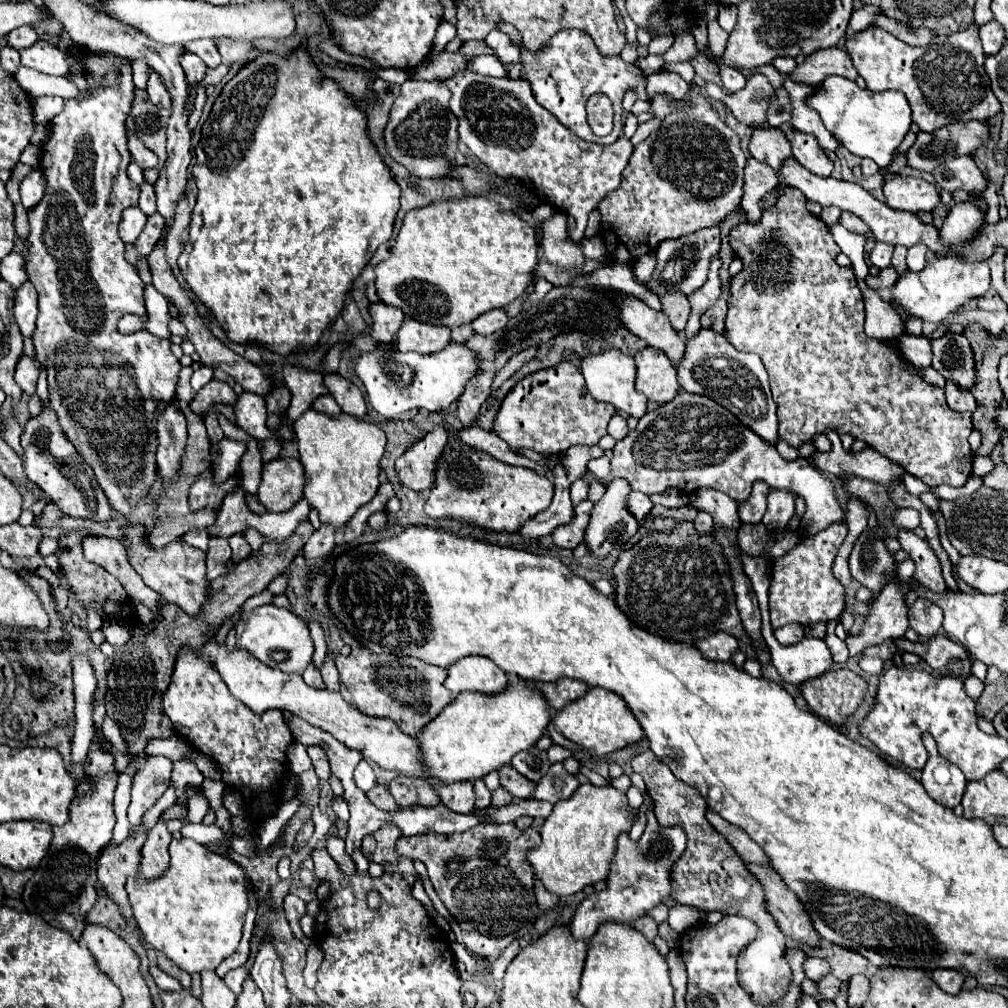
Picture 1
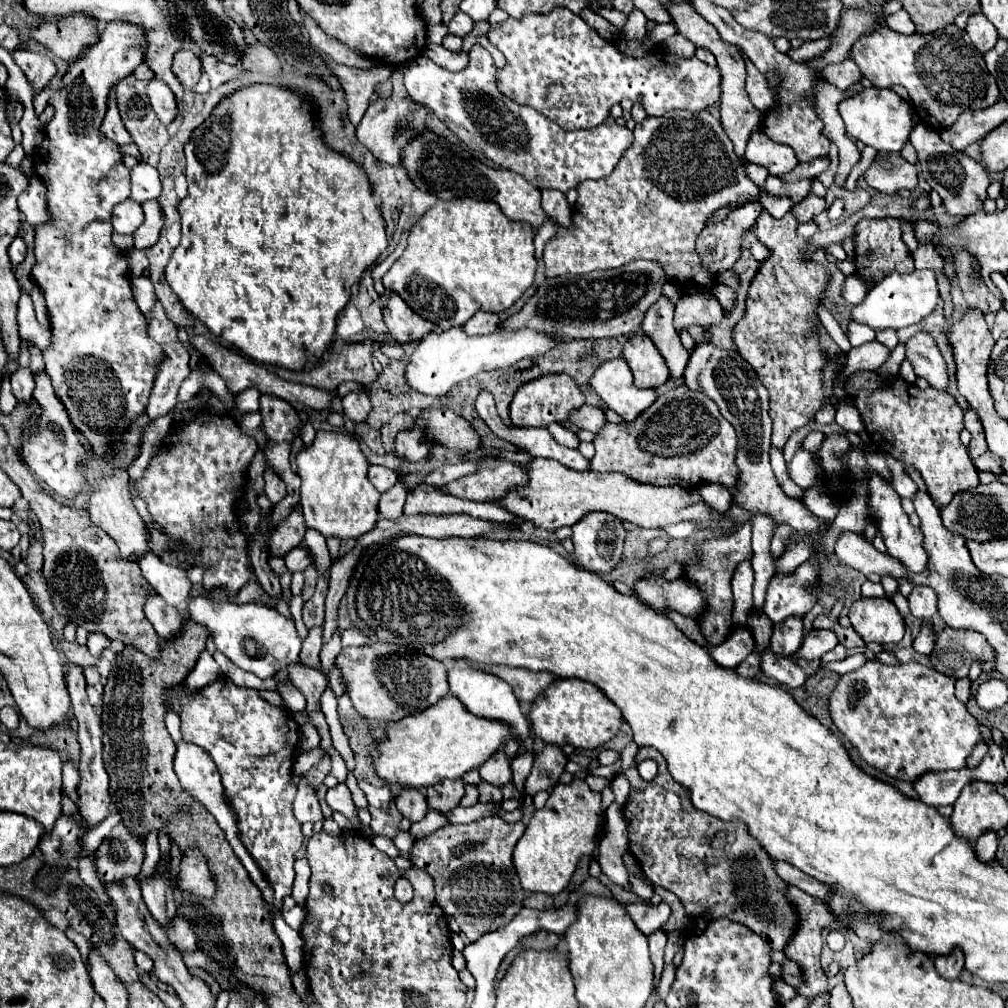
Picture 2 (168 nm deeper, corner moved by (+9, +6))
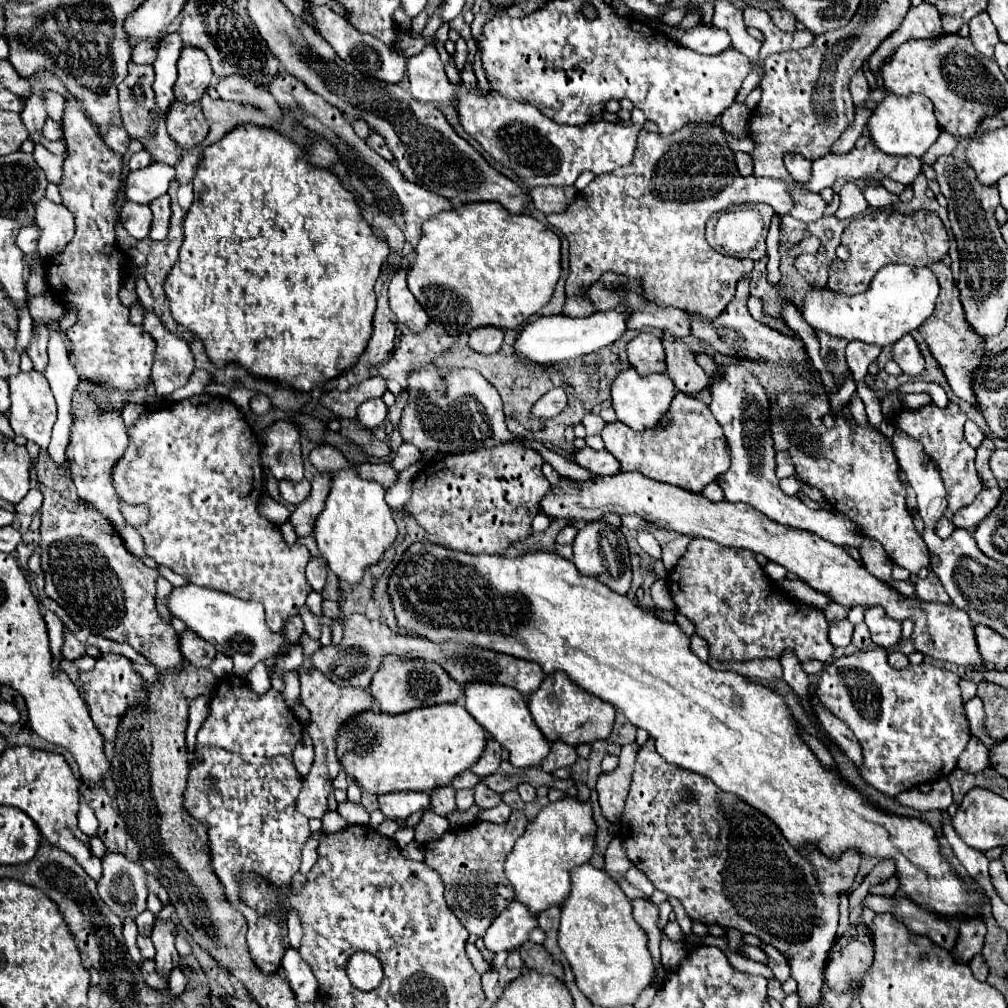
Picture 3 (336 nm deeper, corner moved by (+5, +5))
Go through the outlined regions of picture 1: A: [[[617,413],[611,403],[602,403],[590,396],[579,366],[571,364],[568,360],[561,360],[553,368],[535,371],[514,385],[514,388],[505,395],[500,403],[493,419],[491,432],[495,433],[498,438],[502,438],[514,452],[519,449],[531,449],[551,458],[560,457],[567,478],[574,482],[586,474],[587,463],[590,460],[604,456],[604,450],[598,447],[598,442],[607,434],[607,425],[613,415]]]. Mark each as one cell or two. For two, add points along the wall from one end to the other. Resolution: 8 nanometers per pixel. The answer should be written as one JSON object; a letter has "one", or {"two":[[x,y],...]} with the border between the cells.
{"A":{"two":[[597,444],[591,446],[575,444],[559,456]]}}

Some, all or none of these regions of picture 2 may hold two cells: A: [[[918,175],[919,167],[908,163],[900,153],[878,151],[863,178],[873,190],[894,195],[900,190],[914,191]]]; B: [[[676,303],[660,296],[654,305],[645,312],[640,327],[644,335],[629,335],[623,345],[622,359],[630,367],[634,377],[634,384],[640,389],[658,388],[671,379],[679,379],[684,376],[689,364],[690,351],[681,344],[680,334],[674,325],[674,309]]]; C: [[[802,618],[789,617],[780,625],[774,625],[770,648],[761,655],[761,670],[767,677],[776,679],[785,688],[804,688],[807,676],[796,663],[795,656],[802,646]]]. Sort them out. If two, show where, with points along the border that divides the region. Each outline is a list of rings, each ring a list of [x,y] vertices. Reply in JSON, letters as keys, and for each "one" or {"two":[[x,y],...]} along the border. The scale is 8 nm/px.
{"A":"one","B":{"two":[[645,334],[650,338],[662,356],[670,376]]},"C":{"two":[[770,648],[778,657],[793,658]]}}

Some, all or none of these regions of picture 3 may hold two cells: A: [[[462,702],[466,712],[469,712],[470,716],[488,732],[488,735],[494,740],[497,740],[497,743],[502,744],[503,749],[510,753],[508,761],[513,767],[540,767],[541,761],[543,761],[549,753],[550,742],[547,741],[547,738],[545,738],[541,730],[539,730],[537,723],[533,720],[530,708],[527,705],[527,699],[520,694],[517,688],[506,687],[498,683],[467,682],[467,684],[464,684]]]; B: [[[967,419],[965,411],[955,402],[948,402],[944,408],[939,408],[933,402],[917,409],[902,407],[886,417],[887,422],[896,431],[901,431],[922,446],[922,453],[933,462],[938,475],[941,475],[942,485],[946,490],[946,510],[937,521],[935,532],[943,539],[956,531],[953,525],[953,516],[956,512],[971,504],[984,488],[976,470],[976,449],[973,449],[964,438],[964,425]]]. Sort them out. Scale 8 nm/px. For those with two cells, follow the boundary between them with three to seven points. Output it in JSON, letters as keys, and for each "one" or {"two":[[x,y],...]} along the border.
{"A":"one","B":"one"}

